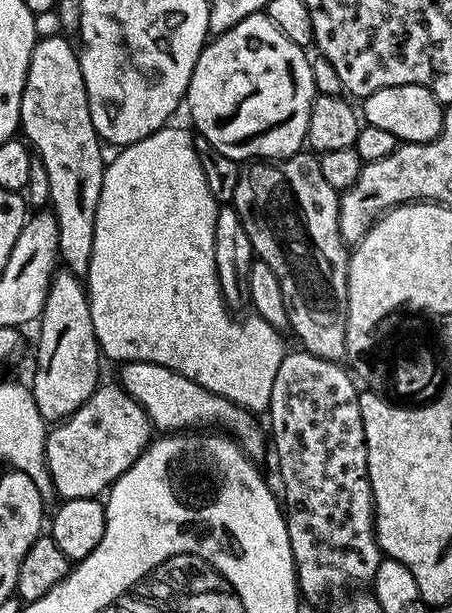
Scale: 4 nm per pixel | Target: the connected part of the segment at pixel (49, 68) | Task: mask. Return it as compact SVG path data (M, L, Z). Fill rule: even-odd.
M61 34L42 36L33 47L31 62L27 66L27 82L23 86L20 131L36 159L43 162L43 167L47 169L47 179L51 182L49 204L57 219L57 254L60 263L71 274L85 278L89 275L91 249L95 246L95 210L99 206L99 190L103 190L107 156L101 153L103 141L91 122L78 49L74 45L72 48L64 38Z

